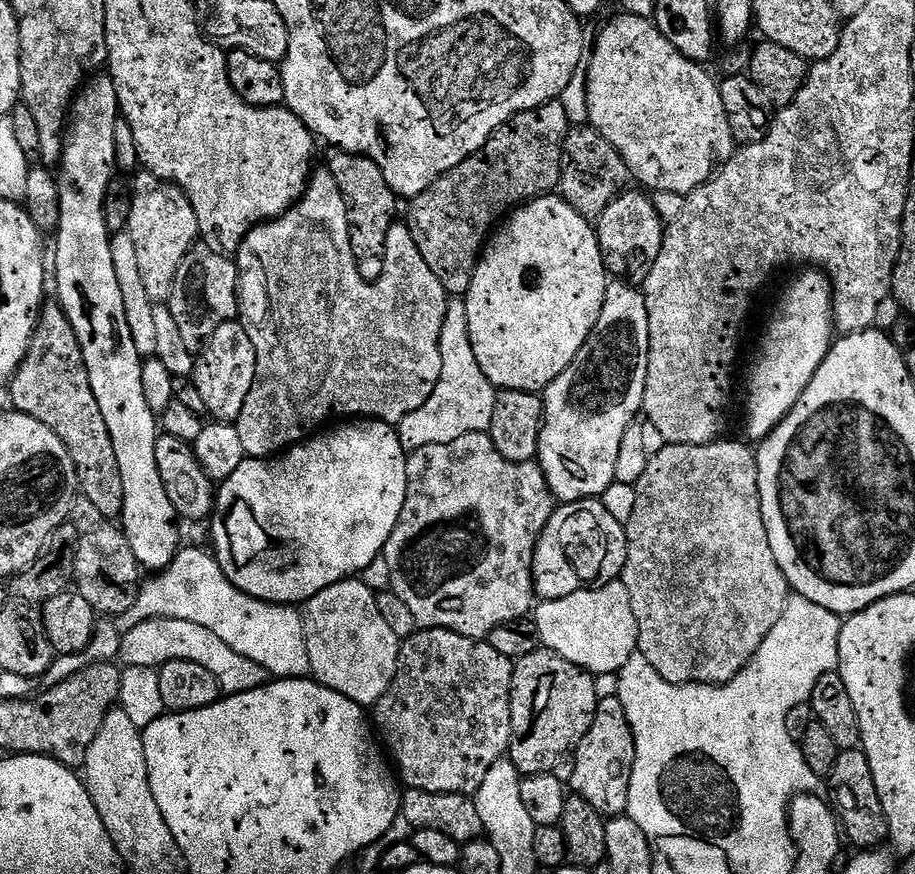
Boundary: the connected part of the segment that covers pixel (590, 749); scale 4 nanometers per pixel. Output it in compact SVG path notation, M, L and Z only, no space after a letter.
M619 695L597 699L594 722L590 722L586 738L582 738L580 745L574 749L574 757L571 791L586 798L586 802L590 802L590 806L594 806L594 810L598 810L602 817L625 815L630 798L630 774L634 766L636 747Z

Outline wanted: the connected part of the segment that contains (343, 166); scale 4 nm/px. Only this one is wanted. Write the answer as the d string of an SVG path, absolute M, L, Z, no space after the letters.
M332 150L329 153L326 161L327 170L330 174L334 174L334 182L338 182L338 190L342 194L344 205L348 207L346 218L355 268L364 281L374 282L385 270L386 238L397 219L398 197L392 191L390 182L382 178L382 170L378 170L378 166L370 158L339 150Z

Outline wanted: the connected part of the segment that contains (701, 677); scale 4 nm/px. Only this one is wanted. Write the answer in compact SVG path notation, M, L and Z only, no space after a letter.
M721 438L715 440L712 444L665 444L663 450L658 454L648 457L646 470L642 474L642 478L634 485L637 492L637 502L634 505L633 514L630 515L630 520L626 523L628 529L628 553L626 554L626 566L624 567L622 583L626 586L626 590L630 594L630 606L634 606L634 618L638 622L638 630L640 631L639 655L644 656L646 662L650 662L650 666L654 666L654 670L658 670L658 674L662 674L662 678L666 678L666 682L670 682L671 684L725 684L726 682L730 682L752 661L754 654L762 646L762 642L766 642L770 630L774 630L774 626L778 626L778 618L782 618L782 610L786 610L790 599L788 580L782 574L782 570L774 558L774 550L770 550L770 538L766 534L766 522L762 518L762 502L760 501L760 487L758 486L758 462L756 461L756 453L751 447L749 449L743 448L738 441L728 439Z

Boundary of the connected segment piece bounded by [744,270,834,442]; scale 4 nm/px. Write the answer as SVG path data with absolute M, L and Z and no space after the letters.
M819 270L804 272L784 293L760 336L760 349L748 368L748 385L744 388L744 428L753 442L765 440L794 410L798 398L810 386L814 374L818 374L818 366L826 358L834 343L834 325L832 323L832 283Z

